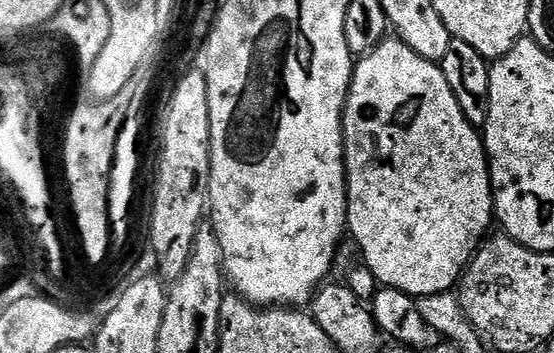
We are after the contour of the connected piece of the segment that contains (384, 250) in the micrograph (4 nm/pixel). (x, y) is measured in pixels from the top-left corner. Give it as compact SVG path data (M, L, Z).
M394 36L384 38L380 46L373 48L373 52L362 55L354 63L351 75L351 91L347 94L347 103L343 109L343 156L347 160L347 229L350 237L360 246L362 265L369 267L373 272L373 276L377 276L380 287L389 290L400 290L414 296L416 299L424 298L430 294L446 294L454 291L459 279L463 277L463 271L466 270L472 258L475 257L476 250L483 245L485 239L488 237L489 231L487 229L490 228L491 222L493 226L495 200L491 197L491 172L487 169L487 151L483 149L483 140L480 131L476 127L471 126L469 120L465 120L465 112L461 112L461 104L457 104L457 96L453 96L453 88L449 88L449 80L445 80L442 69L436 63L417 56L417 52L413 52L413 48L409 48L403 41Z

